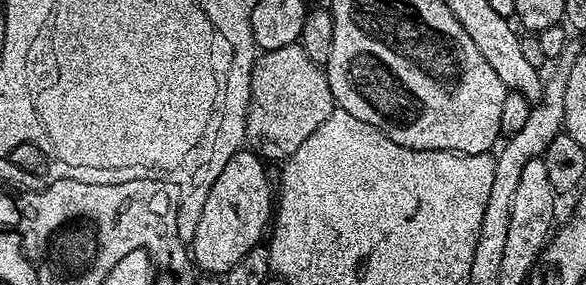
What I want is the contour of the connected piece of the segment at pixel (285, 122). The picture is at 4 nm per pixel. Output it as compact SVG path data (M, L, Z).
M300 44L259 53L250 77L245 145L267 163L285 163L335 108L325 69L311 60Z

